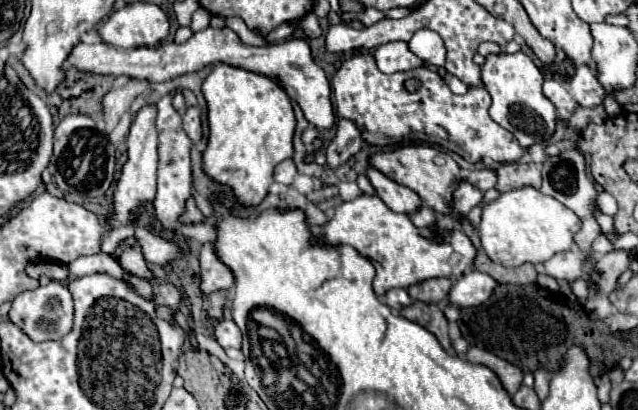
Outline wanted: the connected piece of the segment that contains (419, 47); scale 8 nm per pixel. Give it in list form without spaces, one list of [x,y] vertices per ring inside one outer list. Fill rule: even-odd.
[[[428,28],[418,30],[408,42],[408,48],[422,60],[442,66],[446,62],[446,48],[437,32]]]

